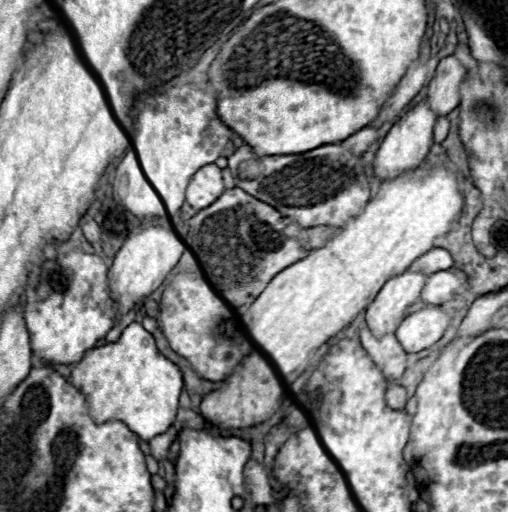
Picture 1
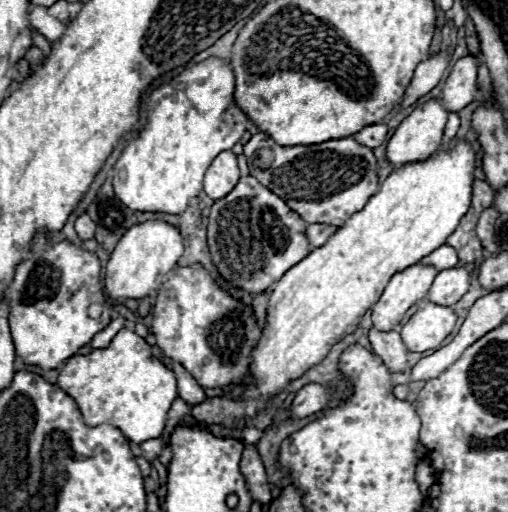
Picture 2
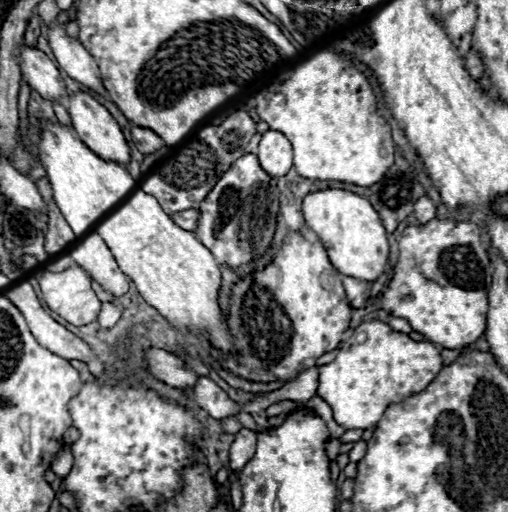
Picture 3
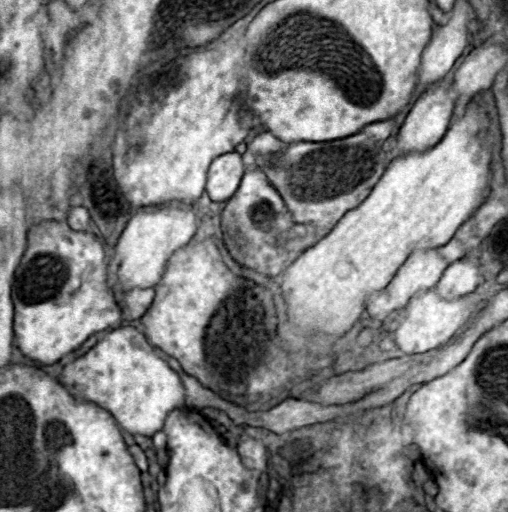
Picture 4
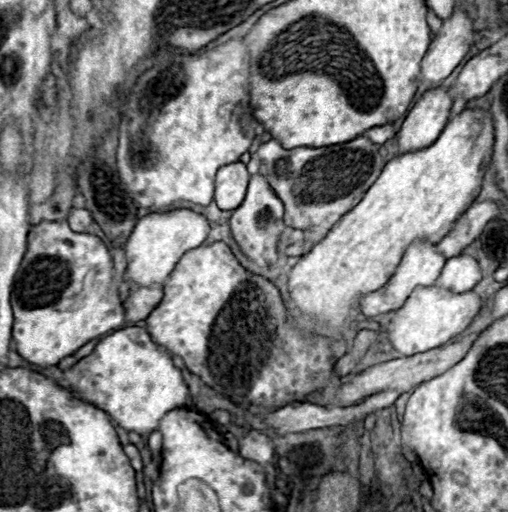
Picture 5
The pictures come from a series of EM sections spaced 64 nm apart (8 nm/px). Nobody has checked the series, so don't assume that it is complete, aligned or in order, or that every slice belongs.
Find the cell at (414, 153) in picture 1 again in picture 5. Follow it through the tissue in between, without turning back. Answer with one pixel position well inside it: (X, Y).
(430, 115)

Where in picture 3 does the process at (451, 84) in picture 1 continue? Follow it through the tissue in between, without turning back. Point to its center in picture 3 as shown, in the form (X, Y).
(39, 73)

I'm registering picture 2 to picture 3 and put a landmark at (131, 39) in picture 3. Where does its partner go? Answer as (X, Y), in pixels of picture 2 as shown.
(384, 43)

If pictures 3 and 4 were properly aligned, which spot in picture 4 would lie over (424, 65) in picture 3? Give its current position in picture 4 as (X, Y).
(87, 72)

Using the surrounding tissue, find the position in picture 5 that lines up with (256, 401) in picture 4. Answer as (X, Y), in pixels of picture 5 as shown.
(260, 402)

